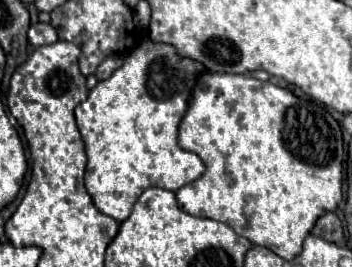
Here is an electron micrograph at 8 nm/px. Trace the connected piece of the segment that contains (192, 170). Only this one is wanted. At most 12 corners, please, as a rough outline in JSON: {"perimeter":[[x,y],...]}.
{"perimeter":[[150,37],[76,107],[86,189],[122,223],[204,173],[178,145],[208,71]]}

